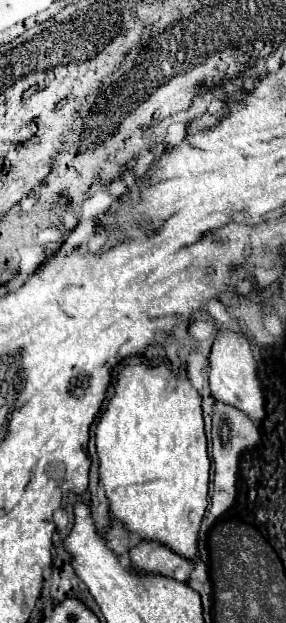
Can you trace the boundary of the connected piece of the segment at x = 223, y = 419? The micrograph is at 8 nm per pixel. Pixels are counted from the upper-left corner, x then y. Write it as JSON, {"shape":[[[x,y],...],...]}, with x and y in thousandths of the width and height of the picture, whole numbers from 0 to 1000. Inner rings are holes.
{"shape":[[[748,645],[748,665],[741,665],[741,735],[748,735],[748,793],[734,806],[734,828],[755,835],[769,825],[783,825],[825,799],[825,761],[832,761],[832,732],[846,722],[888,719],[909,713],[902,687],[888,684],[853,661]]]}

